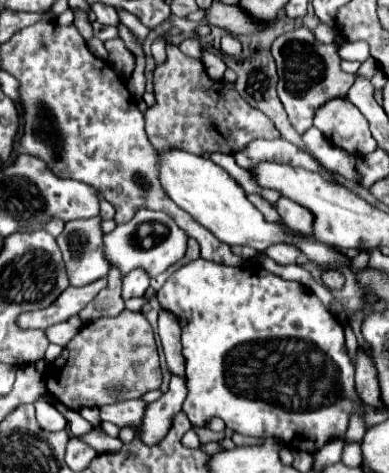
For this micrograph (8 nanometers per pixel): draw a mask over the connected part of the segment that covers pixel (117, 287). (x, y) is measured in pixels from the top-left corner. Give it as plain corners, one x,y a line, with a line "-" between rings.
114,269
108,271
106,275
108,279
108,285
106,289
102,289
92,303
88,303
80,313
78,317
82,319
82,323
90,323
94,319
100,319
100,317
112,317
112,315
120,315
122,309
124,309
124,301
120,297
120,291
122,291
122,277
118,277
118,273

